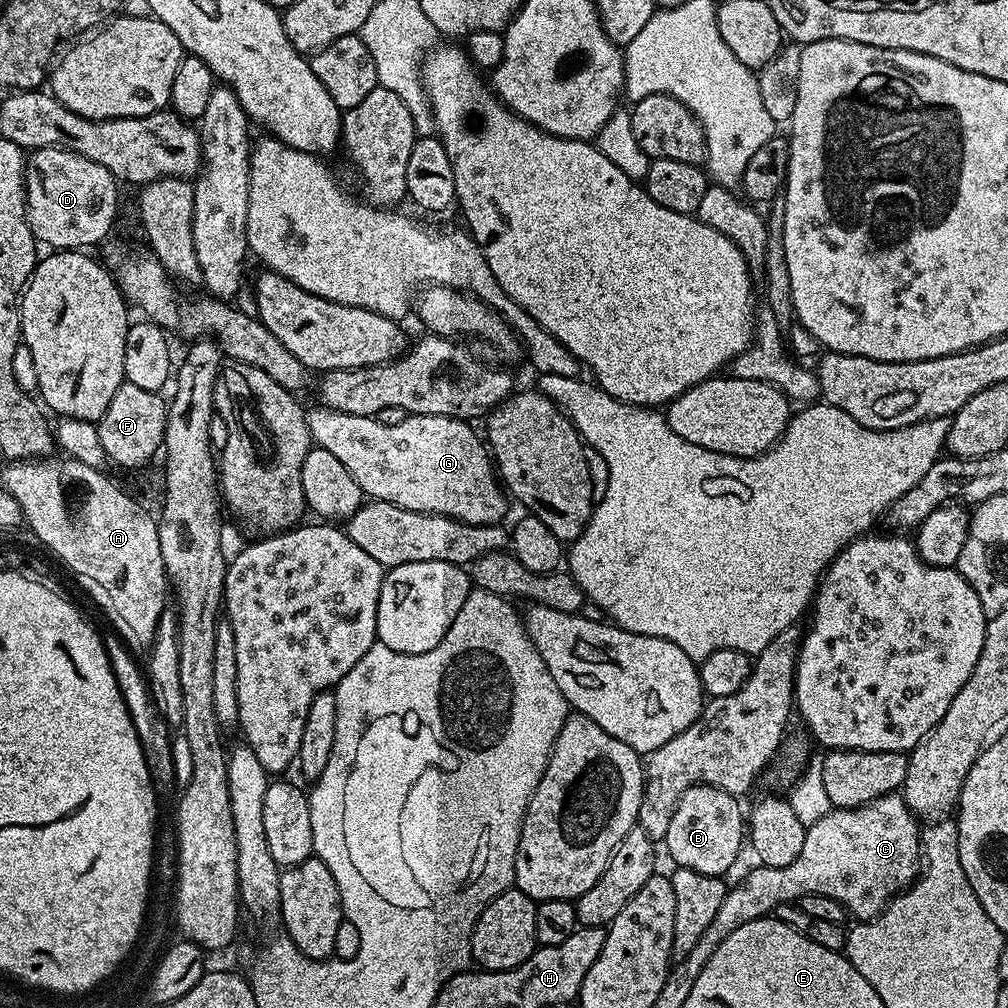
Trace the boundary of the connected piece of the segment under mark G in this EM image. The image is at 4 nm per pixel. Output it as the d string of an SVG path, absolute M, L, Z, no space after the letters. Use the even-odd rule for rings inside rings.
M323 406L315 407L312 410L310 408L305 413L307 428L311 432L313 443L319 448L328 450L330 454L334 455L334 458L342 462L350 470L351 476L358 482L359 488L369 499L390 502L392 505L401 506L403 509L414 510L415 512L437 513L440 516L452 517L455 520L464 521L472 525L500 524L503 521L504 511L507 510L509 501L506 499L505 489L498 479L498 473L494 467L494 461L488 453L487 445L472 430L473 425L471 423L460 419L450 419L450 417L442 415L412 415L396 426L383 426L383 424L378 423L375 417L346 414L342 411L330 411Z

